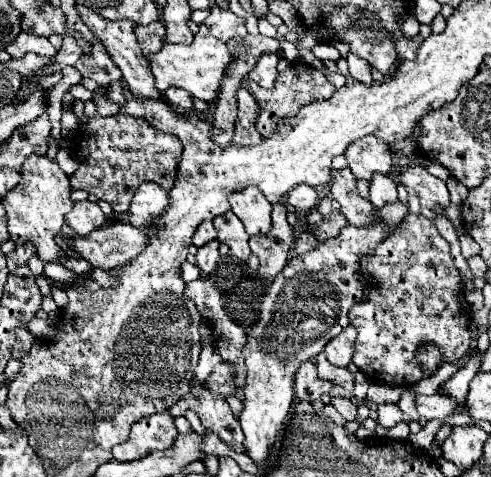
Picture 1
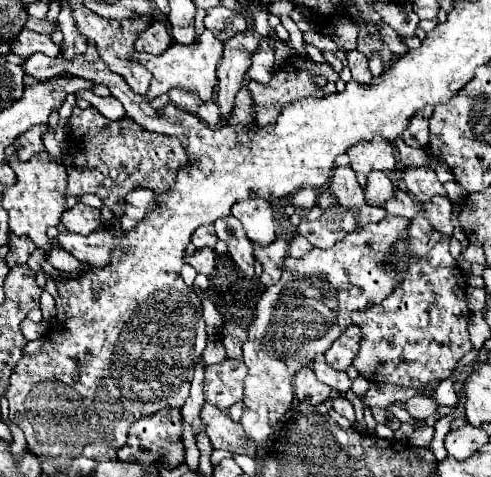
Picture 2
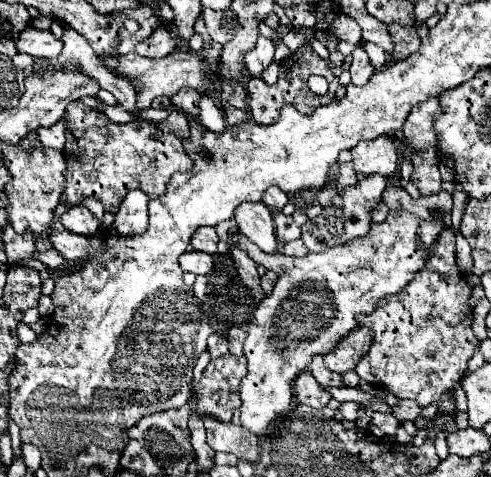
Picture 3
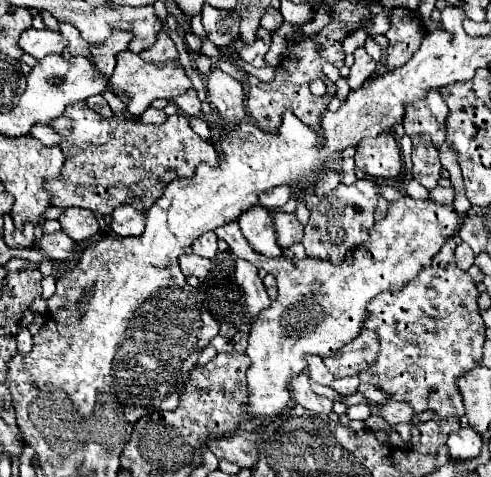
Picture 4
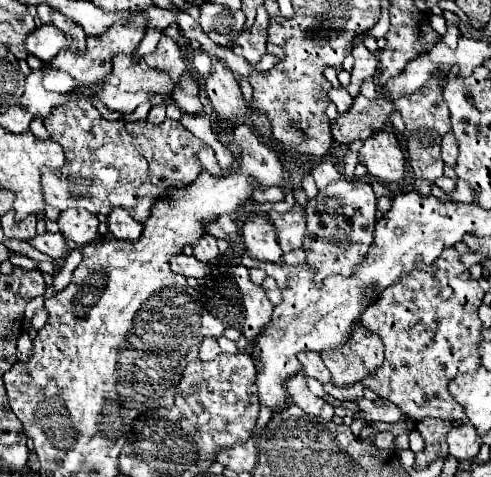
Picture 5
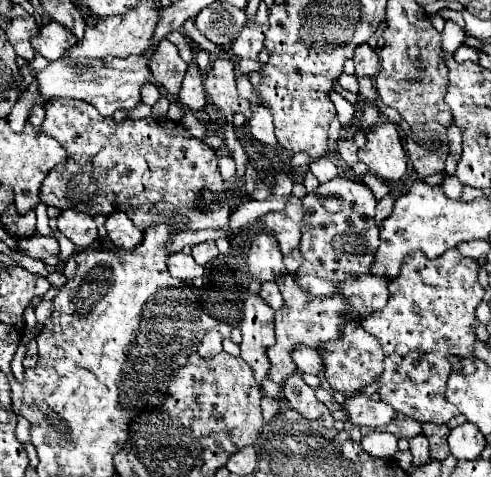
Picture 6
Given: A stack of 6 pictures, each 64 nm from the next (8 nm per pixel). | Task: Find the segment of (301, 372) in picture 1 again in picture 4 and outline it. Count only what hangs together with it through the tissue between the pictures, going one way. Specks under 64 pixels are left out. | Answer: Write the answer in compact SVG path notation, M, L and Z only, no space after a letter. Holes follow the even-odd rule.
M302 372L298 374L296 378L290 380L290 394L292 398L302 404L306 410L310 412L316 412L316 414L330 414L332 412L332 400L328 398L322 398L322 396L316 396L312 390L310 390L310 384L308 384L308 376Z

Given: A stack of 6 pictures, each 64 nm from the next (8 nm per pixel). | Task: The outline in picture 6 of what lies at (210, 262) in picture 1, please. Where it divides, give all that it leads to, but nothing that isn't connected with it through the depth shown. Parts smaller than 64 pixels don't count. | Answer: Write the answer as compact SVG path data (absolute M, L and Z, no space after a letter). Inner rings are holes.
M182 252L168 256L168 270L178 280L194 280L194 278L200 278L204 274L204 268L198 266L192 260L192 256L186 256Z

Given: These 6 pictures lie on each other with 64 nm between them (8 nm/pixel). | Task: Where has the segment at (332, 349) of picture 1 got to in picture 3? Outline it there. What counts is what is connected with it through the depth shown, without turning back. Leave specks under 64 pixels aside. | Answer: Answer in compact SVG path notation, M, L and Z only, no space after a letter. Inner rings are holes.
M360 326L358 330L350 332L334 348L334 352L324 356L324 364L332 372L346 374L346 372L354 370L356 364L360 362L360 356L364 356L364 352L368 352L368 344L372 344L372 332L368 332L368 328L364 328L364 326Z

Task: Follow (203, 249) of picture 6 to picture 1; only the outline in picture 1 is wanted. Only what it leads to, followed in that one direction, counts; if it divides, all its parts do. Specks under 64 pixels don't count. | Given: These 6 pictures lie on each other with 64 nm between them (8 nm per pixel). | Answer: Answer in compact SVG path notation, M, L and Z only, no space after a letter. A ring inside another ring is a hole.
M204 222L204 224L200 224L198 230L194 232L194 236L192 236L192 244L194 244L196 248L200 248L200 246L204 246L206 242L216 240L216 238L218 238L218 236L216 236L216 230L214 230L212 222Z

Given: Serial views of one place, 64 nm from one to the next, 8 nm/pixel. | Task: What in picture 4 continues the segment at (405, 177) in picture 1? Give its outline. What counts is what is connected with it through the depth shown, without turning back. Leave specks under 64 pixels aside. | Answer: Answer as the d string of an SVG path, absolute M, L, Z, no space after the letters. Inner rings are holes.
M416 136L412 138L412 174L414 180L418 180L422 186L428 190L438 186L440 180L440 158L438 158L438 148L428 140L428 136Z

